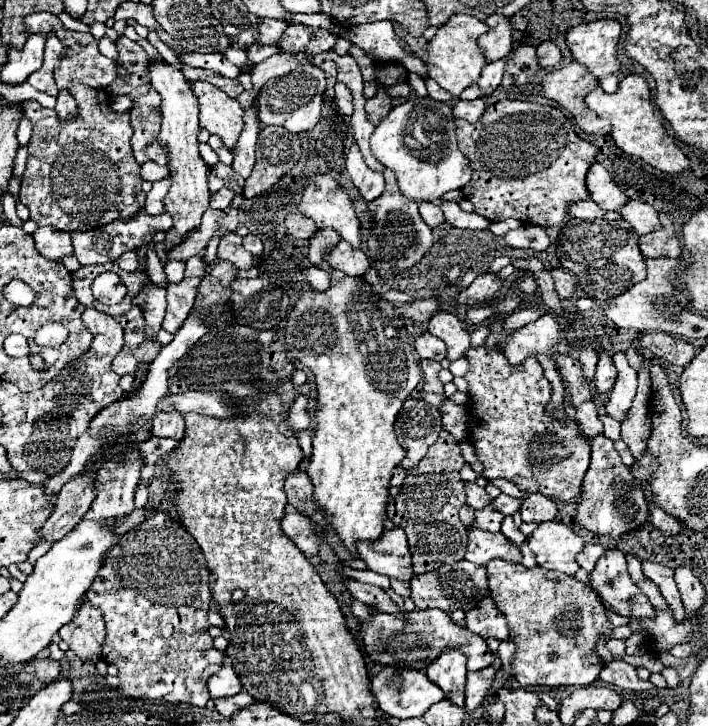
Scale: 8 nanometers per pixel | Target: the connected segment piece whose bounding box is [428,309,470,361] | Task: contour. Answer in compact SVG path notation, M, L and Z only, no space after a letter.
M444 309L436 311L428 321L428 331L446 343L448 361L456 361L468 351L470 335L464 333L462 321L450 311L444 311Z

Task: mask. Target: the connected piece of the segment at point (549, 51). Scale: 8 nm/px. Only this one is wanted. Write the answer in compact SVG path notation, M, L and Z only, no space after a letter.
M542 41L542 43L536 47L536 51L538 51L540 65L542 65L544 69L554 69L554 67L558 67L560 61L562 61L562 53L560 53L560 49L558 49L552 41Z

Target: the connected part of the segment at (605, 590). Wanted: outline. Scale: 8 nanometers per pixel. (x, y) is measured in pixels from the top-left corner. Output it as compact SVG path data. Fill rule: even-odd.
M608 549L596 563L590 583L600 599L624 617L654 617L648 597L628 575L628 565L620 549Z

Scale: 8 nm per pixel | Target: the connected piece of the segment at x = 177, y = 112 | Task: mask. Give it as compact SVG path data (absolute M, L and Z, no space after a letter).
M156 57L148 61L146 75L150 79L150 85L162 95L162 105L160 105L162 131L158 137L160 143L168 145L168 167L172 171L172 187L168 197L164 199L164 207L174 219L174 227L166 233L166 251L168 251L178 243L182 243L184 235L200 225L200 217L208 209L208 199L210 199L208 165L202 161L202 155L198 151L198 131L200 131L198 101L180 67L164 61L162 57Z

